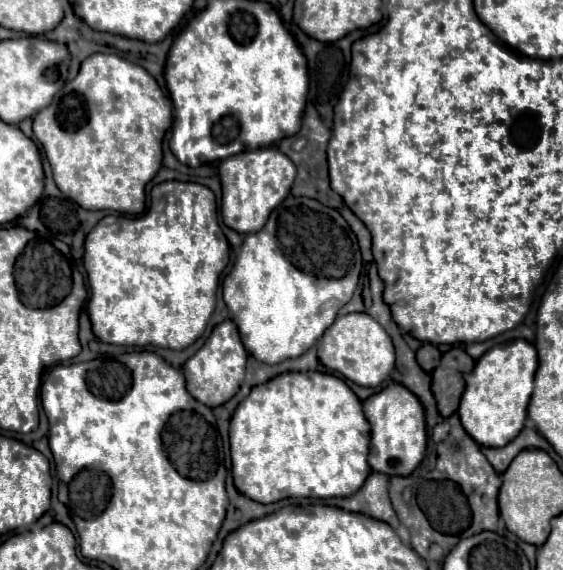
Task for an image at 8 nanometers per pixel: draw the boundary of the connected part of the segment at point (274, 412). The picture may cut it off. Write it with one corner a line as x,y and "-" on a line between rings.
306,371
306,373
284,373
274,377
272,381
264,383
264,385
256,385
250,395
238,405
238,409
232,415
230,421
230,455
232,455
232,477
234,477
234,485
236,489
250,497
252,501
258,503
276,503
280,499
288,499
288,497
312,497
312,499
330,499
330,497
348,497
352,493
356,493
366,477
370,475
370,467
368,467
368,445
370,445
370,425
362,413
362,403
358,401
358,397
350,391
350,387
328,373
318,373
318,371

